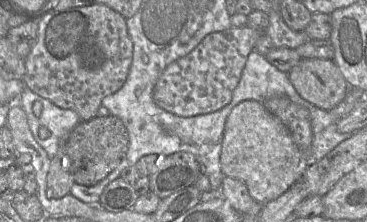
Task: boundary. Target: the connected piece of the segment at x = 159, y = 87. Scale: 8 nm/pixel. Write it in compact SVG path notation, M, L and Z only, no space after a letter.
M245 26L208 34L189 54L163 71L153 90L155 104L180 117L193 117L222 109L231 102L248 56L255 50L257 40L264 32Z

